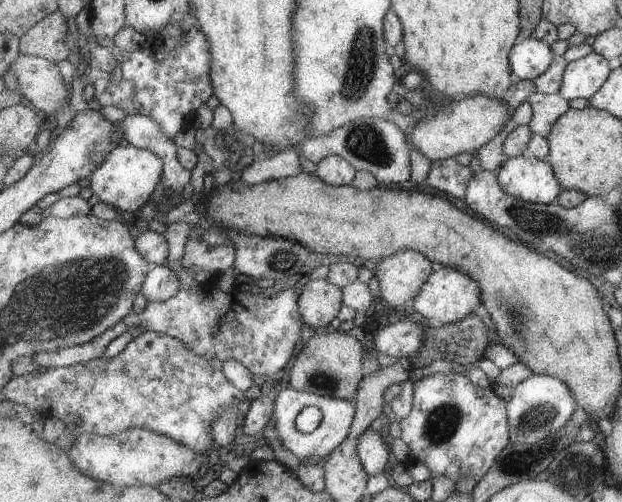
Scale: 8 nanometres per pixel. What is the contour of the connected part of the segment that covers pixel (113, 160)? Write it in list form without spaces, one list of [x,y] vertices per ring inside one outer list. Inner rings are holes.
[[[132,144],[118,146],[91,176],[91,189],[100,201],[107,202],[118,210],[138,214],[138,210],[142,209],[156,192],[164,172],[163,158],[160,158],[154,151]]]

